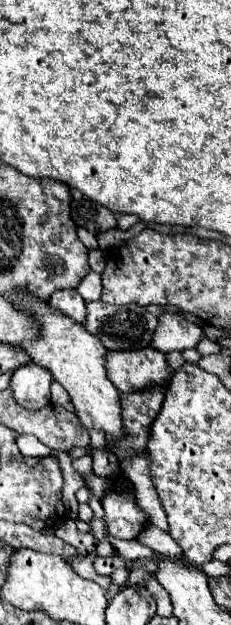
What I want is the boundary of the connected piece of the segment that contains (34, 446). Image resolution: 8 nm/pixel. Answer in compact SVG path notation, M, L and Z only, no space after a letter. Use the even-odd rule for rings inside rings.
M19 435L17 437L17 447L27 457L43 457L43 455L51 453L35 435Z

